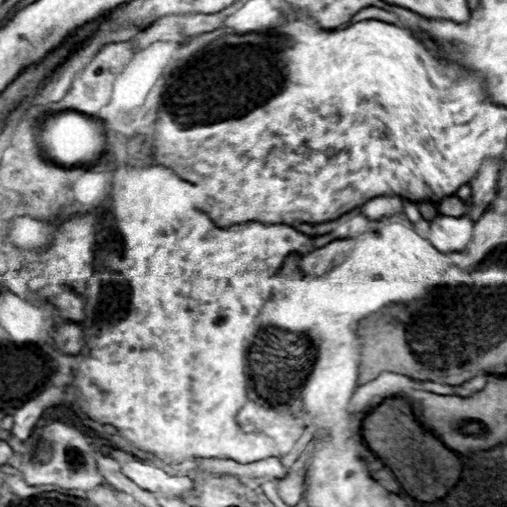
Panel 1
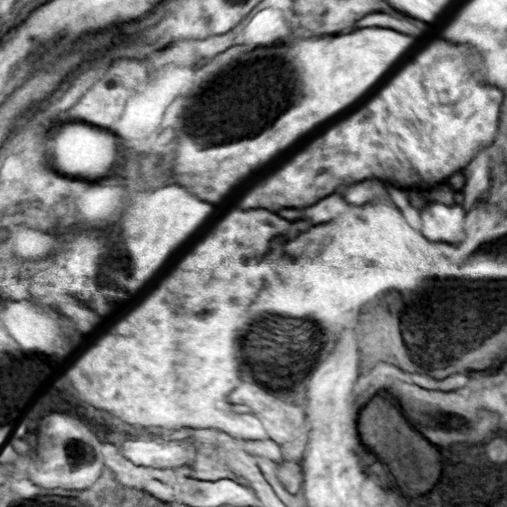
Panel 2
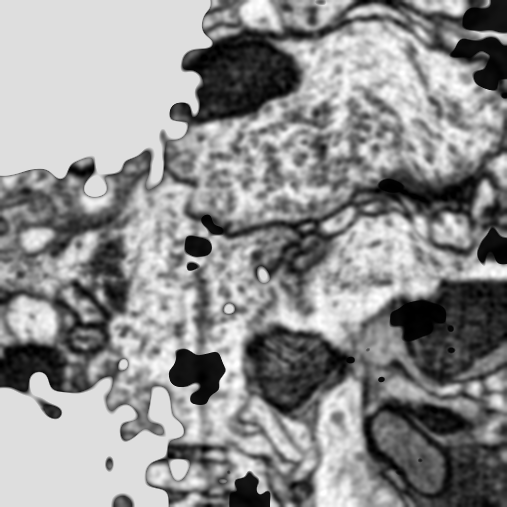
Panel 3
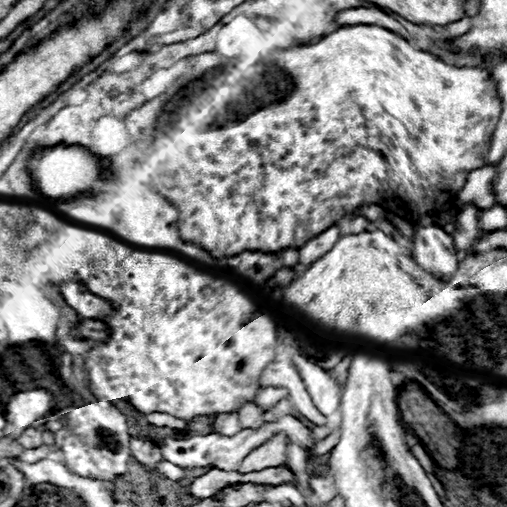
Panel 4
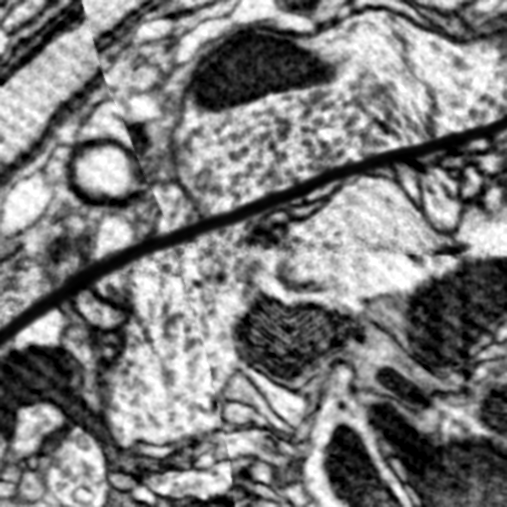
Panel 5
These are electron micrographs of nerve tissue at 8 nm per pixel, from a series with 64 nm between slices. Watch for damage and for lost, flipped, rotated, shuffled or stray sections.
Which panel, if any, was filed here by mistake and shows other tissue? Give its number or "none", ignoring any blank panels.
none

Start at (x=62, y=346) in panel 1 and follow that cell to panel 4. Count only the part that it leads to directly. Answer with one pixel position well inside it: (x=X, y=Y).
(x=89, y=329)

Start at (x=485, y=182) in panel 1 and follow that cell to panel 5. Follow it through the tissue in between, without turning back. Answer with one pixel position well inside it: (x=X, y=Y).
(x=473, y=181)

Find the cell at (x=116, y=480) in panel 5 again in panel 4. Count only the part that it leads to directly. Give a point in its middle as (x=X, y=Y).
(x=145, y=453)

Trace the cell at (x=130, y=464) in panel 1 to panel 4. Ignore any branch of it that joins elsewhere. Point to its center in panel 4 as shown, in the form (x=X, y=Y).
(x=213, y=450)

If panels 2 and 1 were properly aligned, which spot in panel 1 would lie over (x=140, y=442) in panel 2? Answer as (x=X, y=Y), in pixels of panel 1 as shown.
(x=147, y=467)

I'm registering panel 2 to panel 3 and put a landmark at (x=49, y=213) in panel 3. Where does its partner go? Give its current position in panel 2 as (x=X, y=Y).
(x=52, y=222)

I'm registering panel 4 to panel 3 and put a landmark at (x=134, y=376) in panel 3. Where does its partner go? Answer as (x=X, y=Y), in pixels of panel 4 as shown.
(x=129, y=365)

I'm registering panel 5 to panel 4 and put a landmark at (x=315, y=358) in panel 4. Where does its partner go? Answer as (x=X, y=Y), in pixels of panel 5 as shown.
(x=279, y=383)

